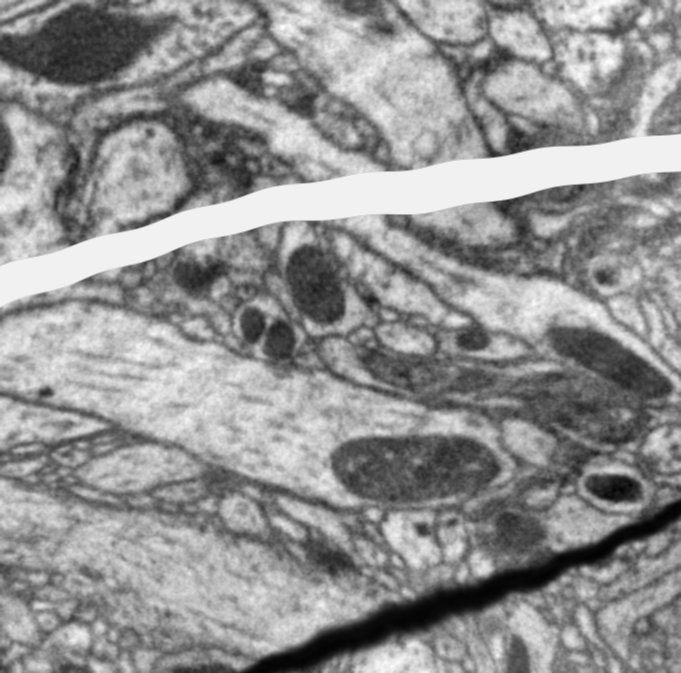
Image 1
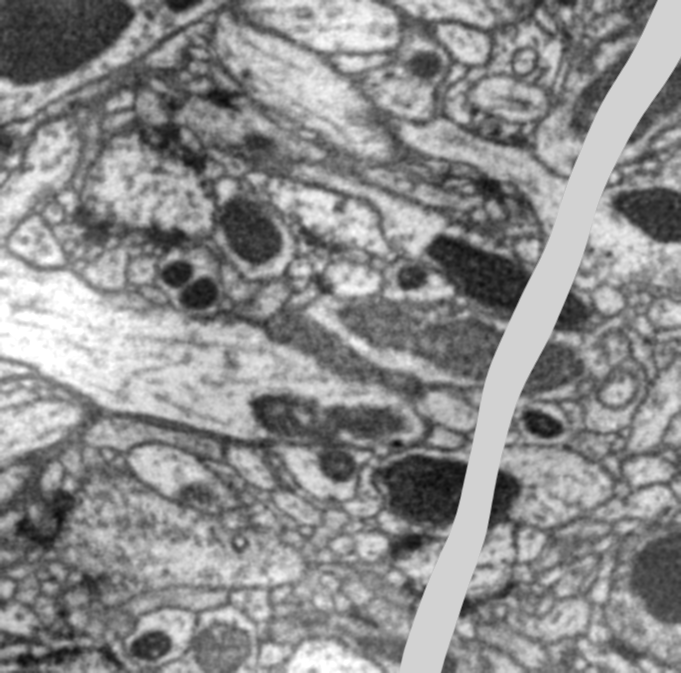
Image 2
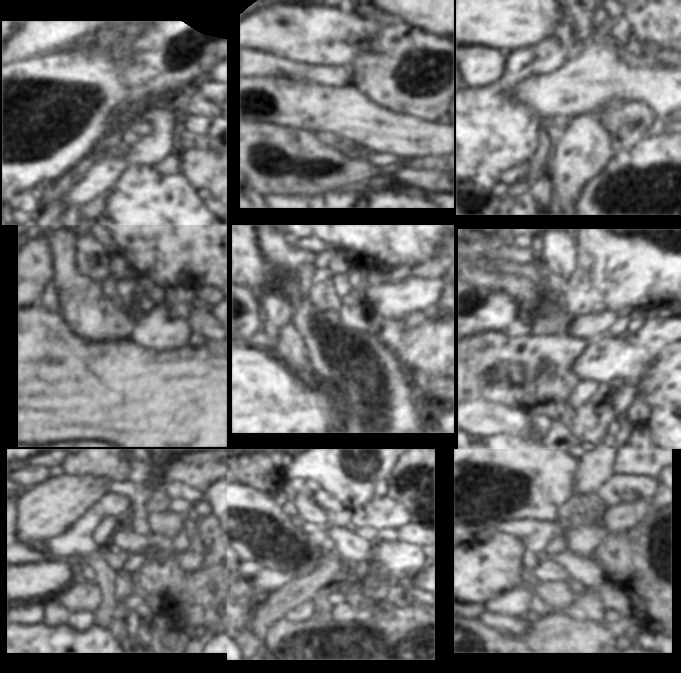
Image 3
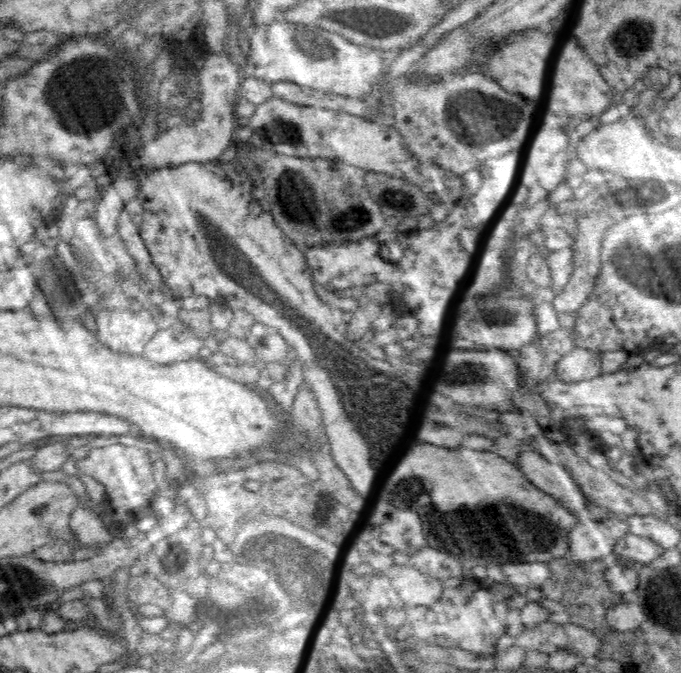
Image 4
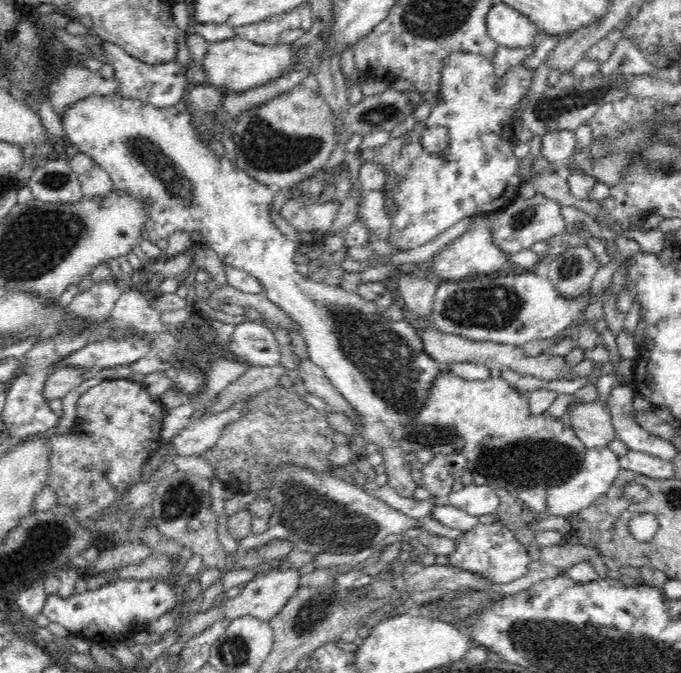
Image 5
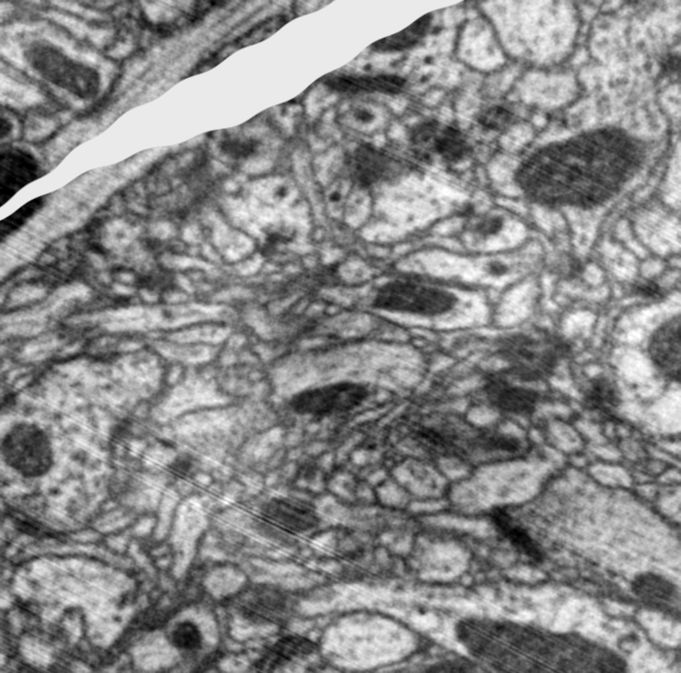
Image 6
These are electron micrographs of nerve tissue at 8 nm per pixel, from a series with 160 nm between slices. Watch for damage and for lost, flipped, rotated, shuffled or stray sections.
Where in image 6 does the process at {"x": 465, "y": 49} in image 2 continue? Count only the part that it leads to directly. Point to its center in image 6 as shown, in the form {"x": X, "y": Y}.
{"x": 476, "y": 44}

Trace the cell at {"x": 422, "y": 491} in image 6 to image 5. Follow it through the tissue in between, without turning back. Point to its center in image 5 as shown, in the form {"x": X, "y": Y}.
{"x": 479, "y": 500}

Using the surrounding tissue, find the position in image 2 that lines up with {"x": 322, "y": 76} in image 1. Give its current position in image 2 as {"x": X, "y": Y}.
{"x": 235, "y": 87}

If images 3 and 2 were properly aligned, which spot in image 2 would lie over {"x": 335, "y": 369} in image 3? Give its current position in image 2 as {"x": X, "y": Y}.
{"x": 287, "y": 346}

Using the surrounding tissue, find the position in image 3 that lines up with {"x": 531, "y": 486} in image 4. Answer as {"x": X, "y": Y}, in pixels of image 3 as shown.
{"x": 515, "y": 449}

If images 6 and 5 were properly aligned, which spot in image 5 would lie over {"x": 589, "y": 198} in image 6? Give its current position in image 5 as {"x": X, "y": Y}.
{"x": 633, "y": 176}

